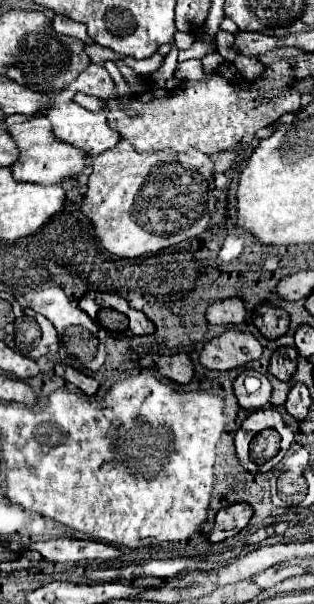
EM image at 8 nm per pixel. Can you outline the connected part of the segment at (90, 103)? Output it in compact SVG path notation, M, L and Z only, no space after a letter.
M77 93L73 97L73 101L89 111L105 111L105 101L99 99L99 97L93 97L93 95L85 95L85 93Z

